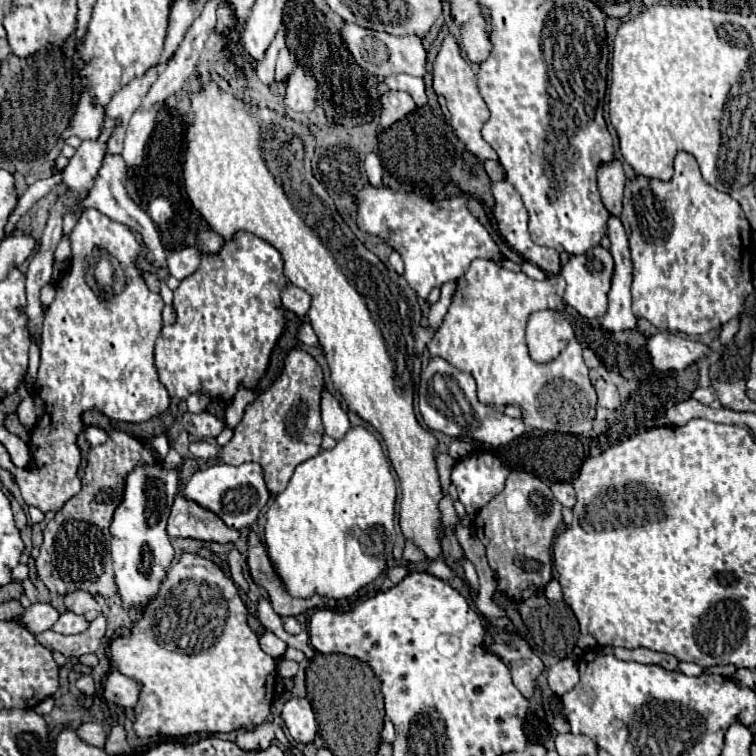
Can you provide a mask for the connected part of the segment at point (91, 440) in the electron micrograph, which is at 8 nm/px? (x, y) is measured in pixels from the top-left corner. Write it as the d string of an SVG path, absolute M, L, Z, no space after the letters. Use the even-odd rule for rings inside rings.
M86 428L84 430L84 436L86 436L86 442L94 448L94 446L100 446L102 442L106 442L106 432L100 430L100 428Z

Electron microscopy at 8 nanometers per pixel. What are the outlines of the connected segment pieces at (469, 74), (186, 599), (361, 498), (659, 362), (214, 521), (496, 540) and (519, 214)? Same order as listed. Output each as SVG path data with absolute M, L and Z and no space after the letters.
M446 36L442 46L440 46L440 52L434 60L434 92L438 96L444 96L446 104L448 104L448 110L452 114L450 118L450 124L456 132L456 136L466 144L466 148L480 160L496 160L496 152L490 144L486 144L480 136L480 128L482 124L490 118L490 110L488 106L484 104L480 92L478 92L478 86L476 86L476 74L472 72L470 68L470 62L460 54L460 46L456 42L454 36Z
M182 554L182 558L170 566L158 596L138 616L130 636L112 640L110 658L122 674L142 682L140 700L134 708L136 734L140 738L160 734L170 739L198 732L228 734L262 724L270 714L280 661L260 648L256 634L248 626L248 610L234 582L224 576L214 562L198 554Z
M364 426L350 428L346 436L332 448L322 450L316 458L302 462L286 490L272 498L268 504L268 522L264 530L268 554L276 566L278 576L286 584L286 590L296 598L308 598L320 594L324 598L348 598L362 586L380 576L386 566L386 550L392 550L394 541L394 502L396 482L390 472L390 462L382 452L382 446L374 434Z
M658 332L648 338L646 350L650 354L650 364L654 370L684 370L692 362L700 360L710 352L702 342L686 340L670 332Z
M178 494L172 504L170 518L168 518L168 536L226 544L226 542L234 542L240 536L240 532L234 528L228 528L210 510Z
M516 470L510 472L506 488L492 498L474 520L474 534L486 548L490 568L496 572L498 588L514 600L526 600L546 586L552 578L550 548L556 528L562 522L562 506L550 486L538 476Z
M500 180L492 184L492 194L496 198L494 218L498 232L508 244L530 244L528 232L528 212L520 194L510 186L510 182Z

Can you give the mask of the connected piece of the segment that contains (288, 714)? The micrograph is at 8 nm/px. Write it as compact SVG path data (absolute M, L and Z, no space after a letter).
M286 700L282 708L282 720L296 744L310 744L316 738L318 724L308 700Z

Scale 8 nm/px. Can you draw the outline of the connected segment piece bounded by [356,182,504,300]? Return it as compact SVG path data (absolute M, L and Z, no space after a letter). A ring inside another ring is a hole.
M370 182L358 192L358 208L356 208L356 224L364 234L378 236L382 242L390 244L404 262L404 278L410 284L410 288L418 294L418 298L426 300L432 288L440 288L446 282L456 282L466 274L468 266L476 258L486 258L494 262L502 262L504 254L500 252L498 244L490 236L490 232L484 228L484 224L478 222L478 218L468 210L466 198L452 196L446 200L434 200L428 192L418 192L408 184L398 184L398 188L390 186L372 186Z

